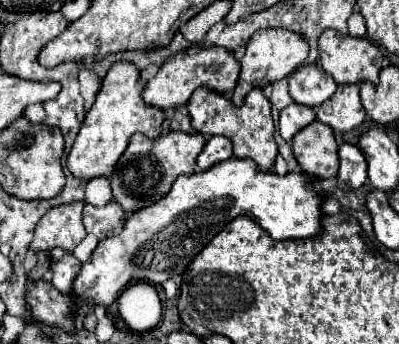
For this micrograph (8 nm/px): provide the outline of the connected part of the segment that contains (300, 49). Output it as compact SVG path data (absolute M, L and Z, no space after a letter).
M260 30L260 32L256 32L248 40L246 54L240 60L242 70L240 70L238 86L234 88L230 100L234 102L234 106L240 106L252 88L262 88L264 84L272 84L272 82L278 82L278 80L290 76L306 60L306 56L308 56L308 44L296 32L288 32L288 30Z

